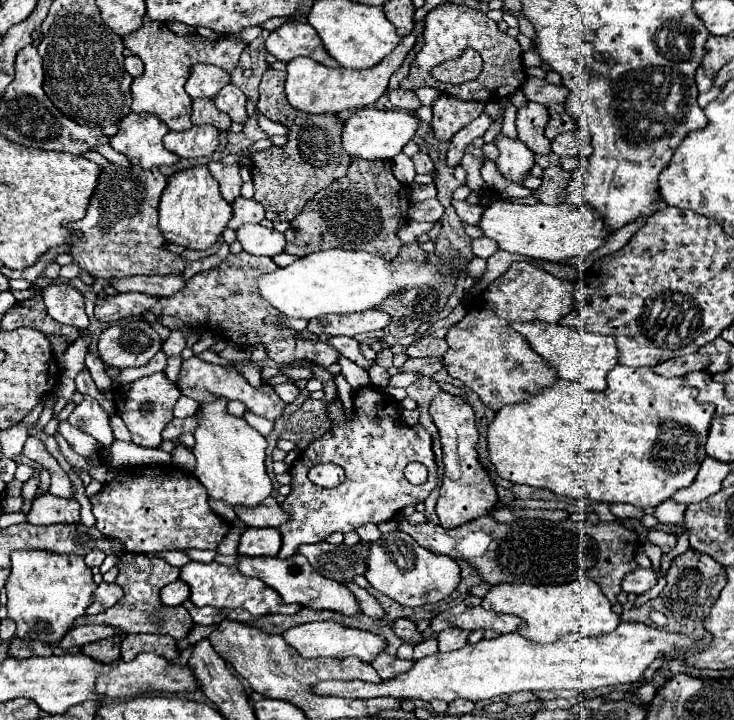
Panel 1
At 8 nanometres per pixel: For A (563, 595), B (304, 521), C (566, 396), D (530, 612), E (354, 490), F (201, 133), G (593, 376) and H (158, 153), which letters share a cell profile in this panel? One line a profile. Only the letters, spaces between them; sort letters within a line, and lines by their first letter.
A D
B E
C
F
G
H

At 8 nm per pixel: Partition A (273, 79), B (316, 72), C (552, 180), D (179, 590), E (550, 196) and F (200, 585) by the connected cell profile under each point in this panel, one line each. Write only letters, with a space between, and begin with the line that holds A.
A
B
C E
D
F

